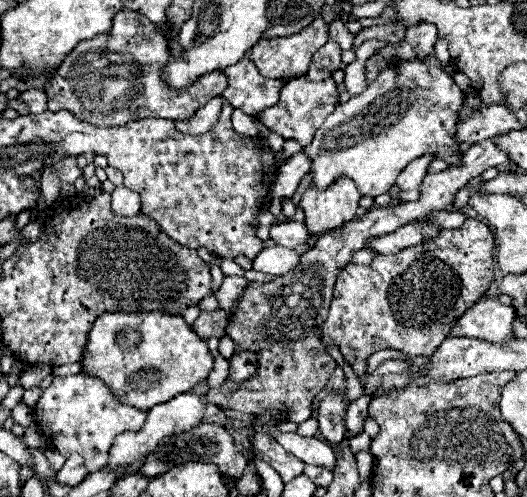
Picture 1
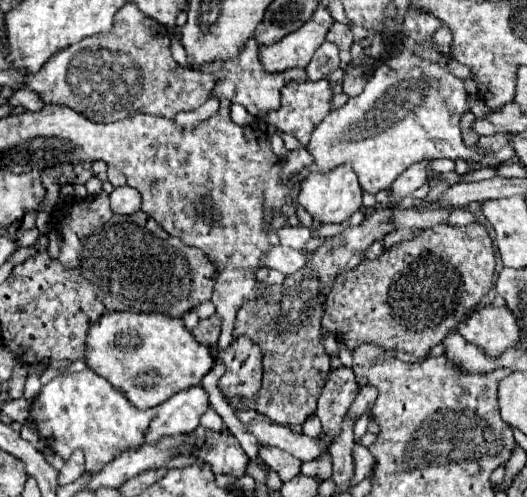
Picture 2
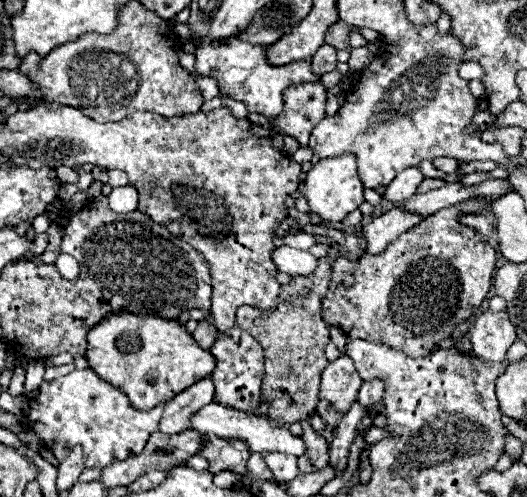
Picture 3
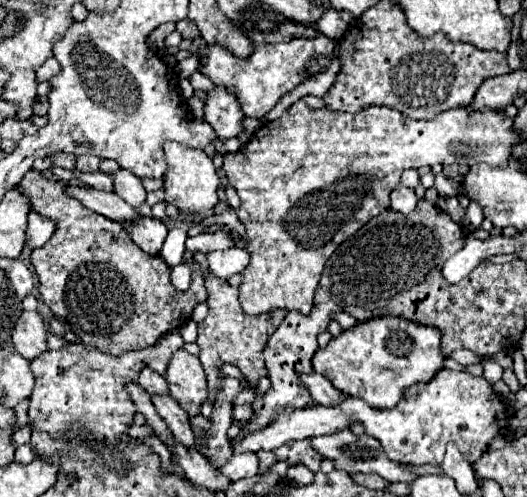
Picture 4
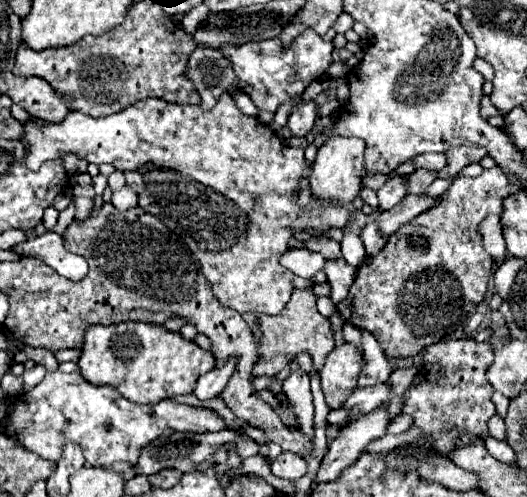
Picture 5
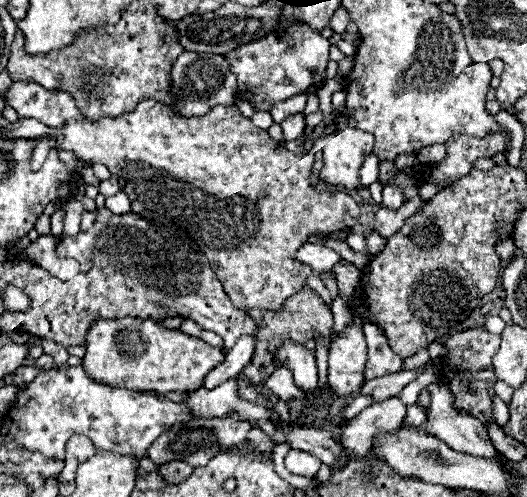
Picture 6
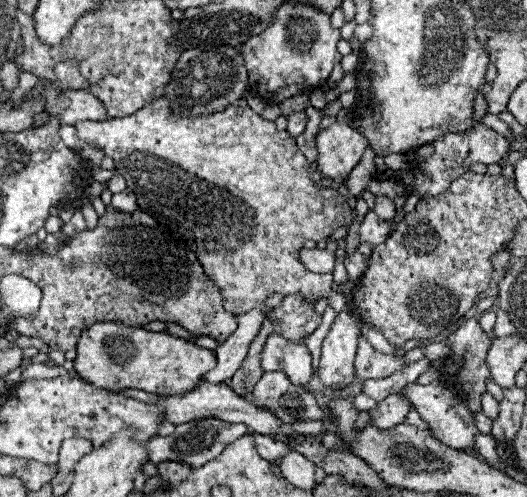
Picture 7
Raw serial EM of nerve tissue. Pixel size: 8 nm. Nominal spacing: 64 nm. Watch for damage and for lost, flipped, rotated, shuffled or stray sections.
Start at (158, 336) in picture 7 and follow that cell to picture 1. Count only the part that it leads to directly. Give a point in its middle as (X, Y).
(146, 359)

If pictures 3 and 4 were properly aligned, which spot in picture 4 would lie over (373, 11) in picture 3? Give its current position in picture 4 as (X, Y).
(153, 11)

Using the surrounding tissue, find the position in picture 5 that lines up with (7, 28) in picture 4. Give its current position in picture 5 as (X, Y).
(519, 28)

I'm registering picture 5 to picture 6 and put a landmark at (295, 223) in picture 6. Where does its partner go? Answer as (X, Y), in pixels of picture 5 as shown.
(288, 228)

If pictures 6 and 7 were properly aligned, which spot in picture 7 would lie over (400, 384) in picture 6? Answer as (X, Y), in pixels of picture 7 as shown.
(393, 389)

